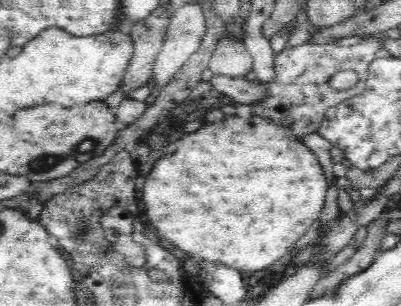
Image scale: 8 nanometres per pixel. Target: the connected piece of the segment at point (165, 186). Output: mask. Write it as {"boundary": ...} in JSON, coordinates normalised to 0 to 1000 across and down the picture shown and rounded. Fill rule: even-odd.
{"boundary":[[[584,373],[564,379],[549,395],[504,408],[484,435],[424,467],[424,474],[414,474],[409,507],[384,539],[379,565],[367,572],[357,618],[357,654],[364,663],[372,722],[384,729],[387,755],[397,761],[397,775],[404,775],[414,797],[439,801],[446,814],[459,814],[469,827],[504,833],[514,846],[549,846],[549,853],[596,879],[603,892],[616,892],[666,876],[671,866],[688,859],[698,840],[708,840],[718,820],[733,814],[743,781],[778,742],[783,722],[798,712],[800,690],[813,667],[818,624],[818,585],[808,572],[808,552],[798,539],[793,513],[778,487],[771,487],[753,464],[751,448],[728,431],[723,415],[691,402],[678,389],[661,389],[648,376],[631,373],[628,382],[608,389],[608,382],[594,382]]]}

